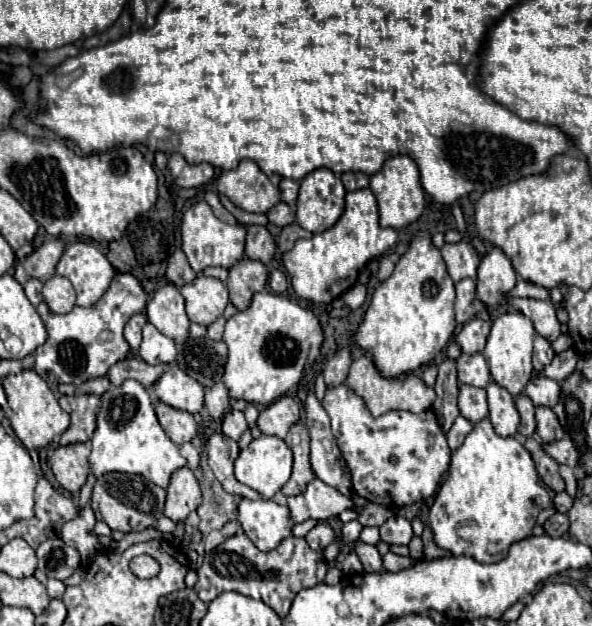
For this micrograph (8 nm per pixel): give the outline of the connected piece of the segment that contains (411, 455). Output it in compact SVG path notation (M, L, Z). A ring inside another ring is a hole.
M346 384L328 388L322 400L322 406L332 420L332 434L342 452L342 458L346 460L346 466L350 468L352 486L356 494L376 504L384 504L384 506L394 504L400 508L400 506L412 506L420 500L426 500L438 490L442 474L448 470L448 464L450 464L450 448L446 444L446 436L442 428L438 426L432 410L426 410L420 414L404 412L404 410L390 410L374 418L366 410L364 402L350 388L346 388Z

